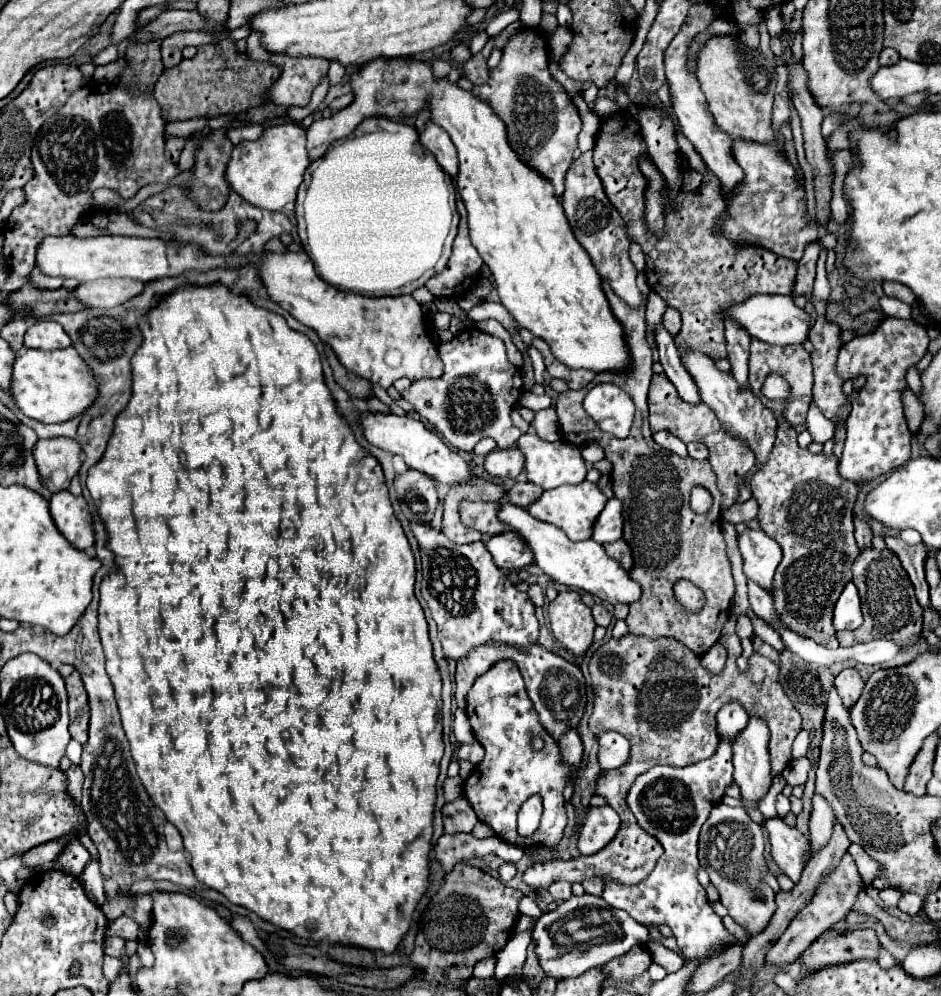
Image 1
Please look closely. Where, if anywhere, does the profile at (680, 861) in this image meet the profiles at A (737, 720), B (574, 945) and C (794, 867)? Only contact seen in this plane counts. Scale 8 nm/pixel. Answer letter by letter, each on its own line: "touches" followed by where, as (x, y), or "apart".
A: touches (725, 740)
B: touches (623, 910)
C: apart

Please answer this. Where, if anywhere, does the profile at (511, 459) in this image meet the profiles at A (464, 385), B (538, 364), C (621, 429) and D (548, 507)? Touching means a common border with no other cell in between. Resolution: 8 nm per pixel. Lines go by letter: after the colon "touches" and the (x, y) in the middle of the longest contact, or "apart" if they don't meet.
A: touches (506, 448)
B: apart
C: apart
D: apart

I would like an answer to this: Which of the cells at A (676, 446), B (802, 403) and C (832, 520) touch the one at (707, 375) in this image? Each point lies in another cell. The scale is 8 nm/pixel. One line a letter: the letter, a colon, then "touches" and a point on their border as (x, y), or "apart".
A: apart
B: touches (761, 400)
C: touches (771, 448)

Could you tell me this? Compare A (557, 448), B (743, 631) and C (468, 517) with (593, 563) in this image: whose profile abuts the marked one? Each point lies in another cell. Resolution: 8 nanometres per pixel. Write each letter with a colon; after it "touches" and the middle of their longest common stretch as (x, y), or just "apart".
A: apart
B: apart
C: touches (500, 517)

